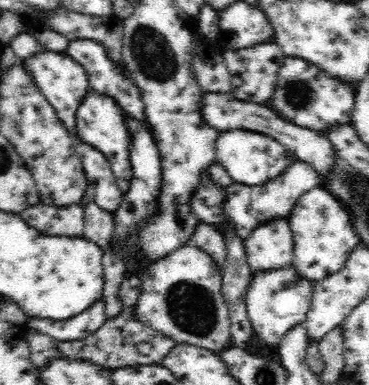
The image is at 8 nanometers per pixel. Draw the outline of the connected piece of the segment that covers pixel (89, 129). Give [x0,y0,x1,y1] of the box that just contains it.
[75,89,132,193]

